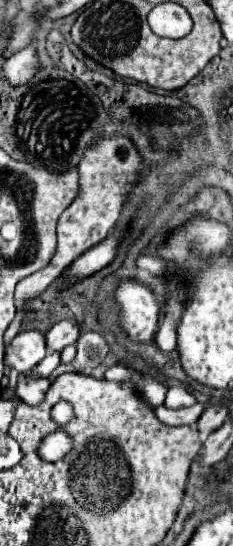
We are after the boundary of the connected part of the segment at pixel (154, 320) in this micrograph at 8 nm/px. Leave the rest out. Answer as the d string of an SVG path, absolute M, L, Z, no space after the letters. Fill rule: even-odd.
M122 281L116 293L122 309L122 327L138 343L152 341L154 333L162 323L164 303L154 291L136 281Z

